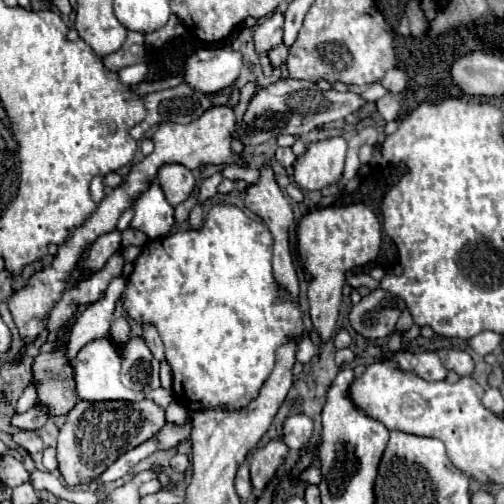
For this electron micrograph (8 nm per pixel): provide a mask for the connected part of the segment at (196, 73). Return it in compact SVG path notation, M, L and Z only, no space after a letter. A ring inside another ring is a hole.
M230 46L202 48L188 58L184 80L194 90L220 92L238 78L242 64L242 54Z

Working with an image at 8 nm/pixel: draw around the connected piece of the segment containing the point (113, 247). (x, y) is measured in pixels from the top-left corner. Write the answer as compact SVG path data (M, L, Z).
M118 230L100 236L100 238L90 246L88 256L86 256L86 260L82 262L80 270L86 272L86 274L102 270L104 264L106 264L106 260L120 248L120 238L122 238L122 236L120 236Z

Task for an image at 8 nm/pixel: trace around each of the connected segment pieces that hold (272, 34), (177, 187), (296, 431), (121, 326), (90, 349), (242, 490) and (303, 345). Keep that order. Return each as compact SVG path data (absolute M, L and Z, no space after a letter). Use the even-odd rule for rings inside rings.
M274 12L266 20L262 20L254 32L254 42L256 42L256 52L268 52L276 42L282 40L282 24L284 24L284 14Z
M166 164L158 172L158 182L164 190L166 200L172 206L178 206L180 202L184 202L192 194L198 180L196 180L196 174L192 170L188 170L186 166Z
M296 414L296 416L290 416L286 422L284 422L284 442L288 444L288 448L292 452L298 452L302 450L310 438L312 438L312 430L314 430L314 424L308 416L304 414Z
M125 316L119 318L112 324L112 328L110 328L110 338L114 340L116 343L120 343L119 345L124 346L130 335L130 325Z
M98 338L98 340L88 342L84 348L80 348L80 352L76 354L72 366L74 366L74 380L76 380L76 390L78 390L80 400L90 400L90 402L98 402L98 400L130 400L130 402L134 402L134 400L150 398L164 410L174 400L172 392L164 390L164 388L150 390L148 394L134 392L134 390L126 388L120 382L120 352L118 352L116 344L112 344L110 338Z
M244 462L236 474L236 492L240 498L250 498L252 496L252 482L250 482L250 466Z
M304 334L302 338L300 338L300 344L298 344L298 352L296 352L296 360L298 362L310 362L310 358L314 356L318 352L318 348L312 344L312 340Z

